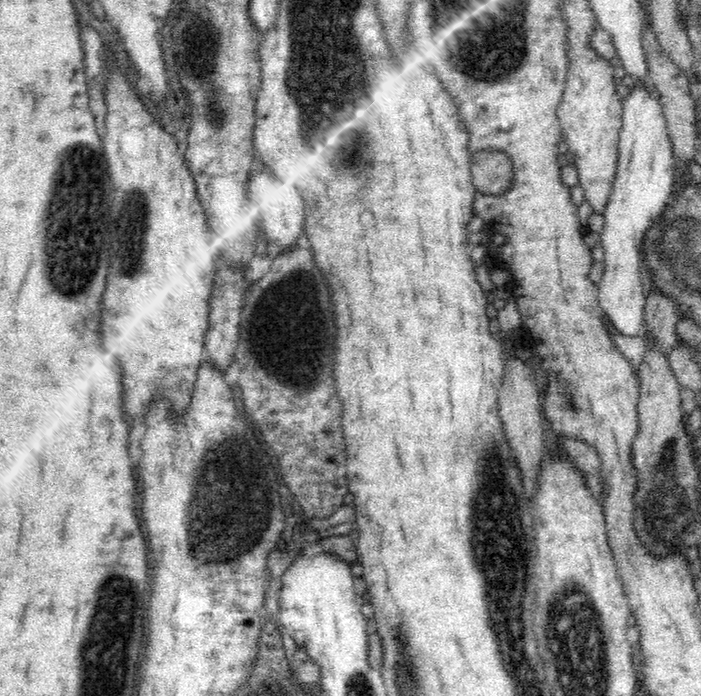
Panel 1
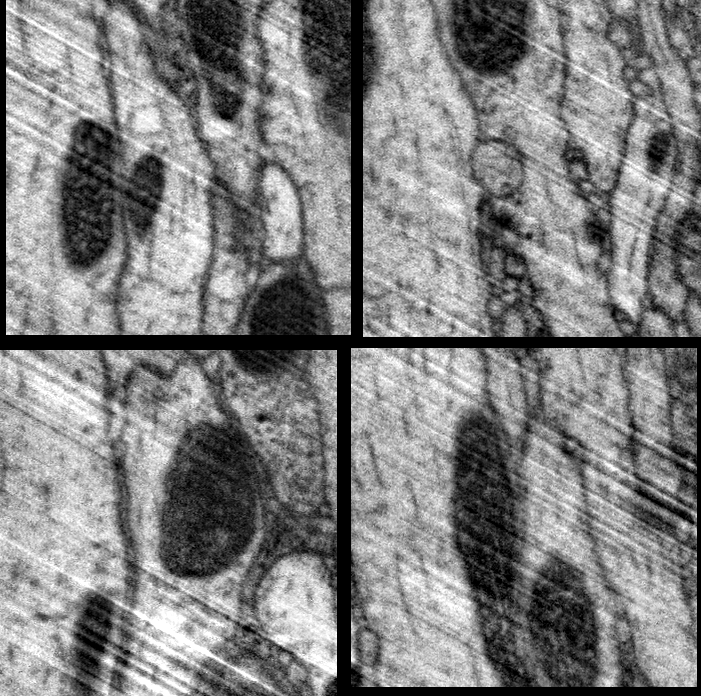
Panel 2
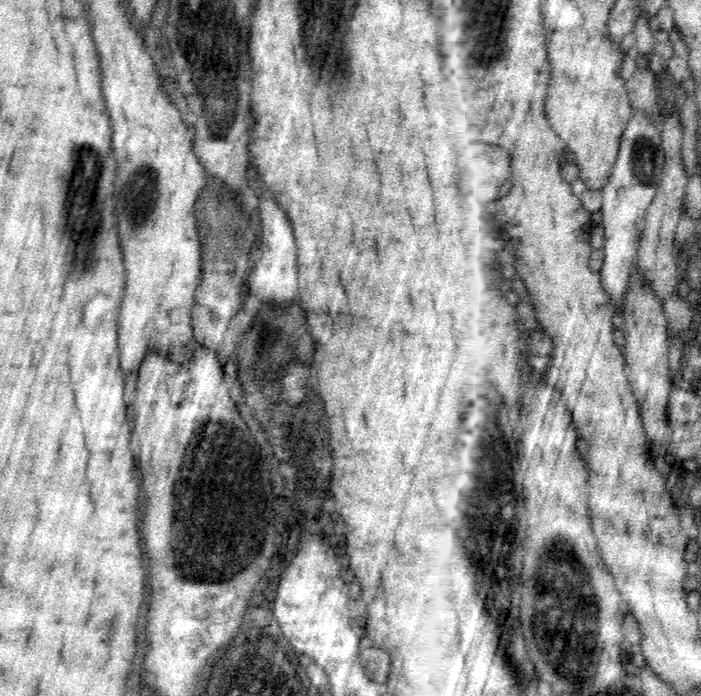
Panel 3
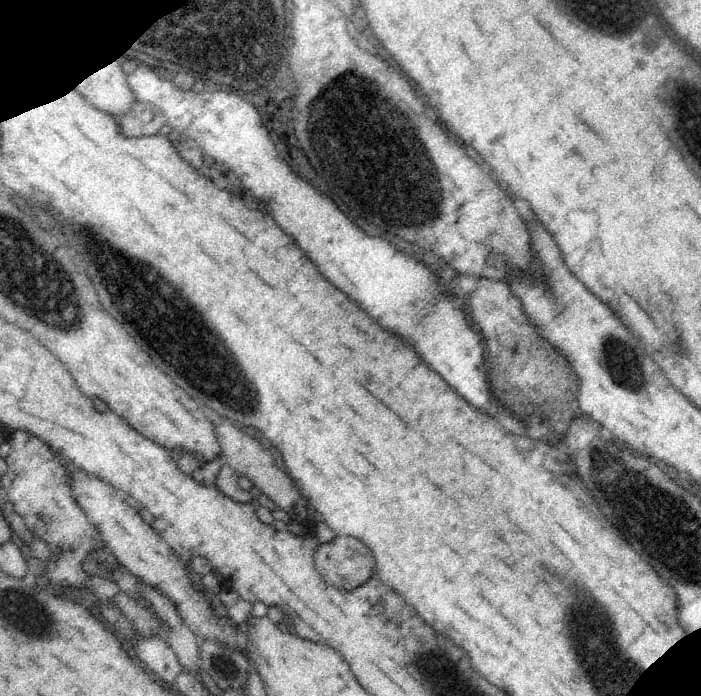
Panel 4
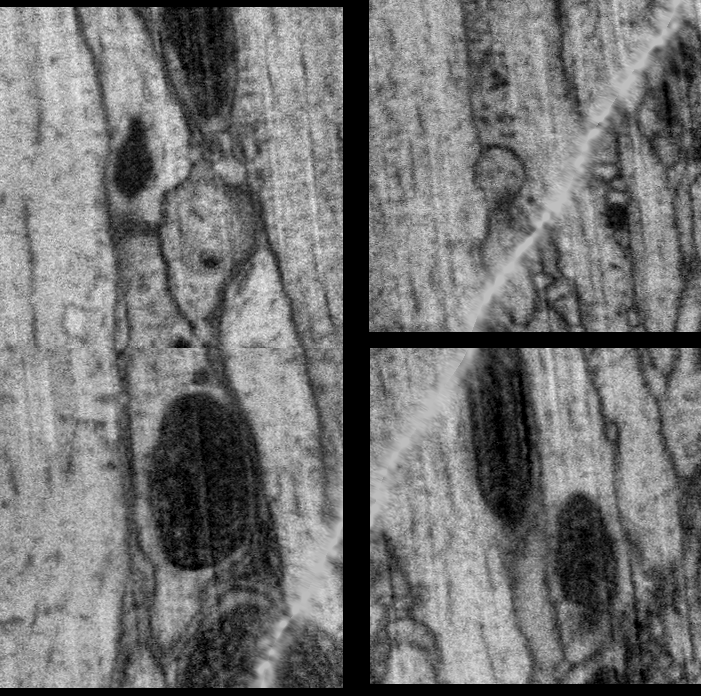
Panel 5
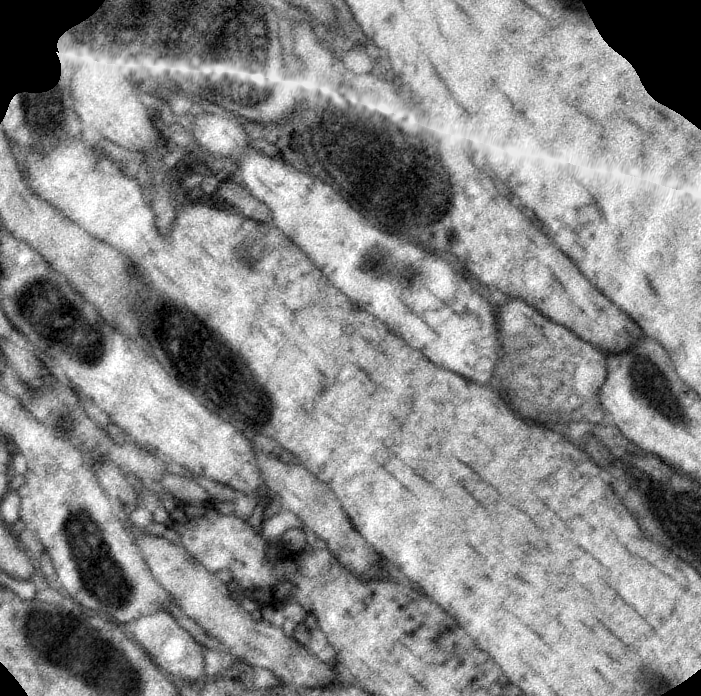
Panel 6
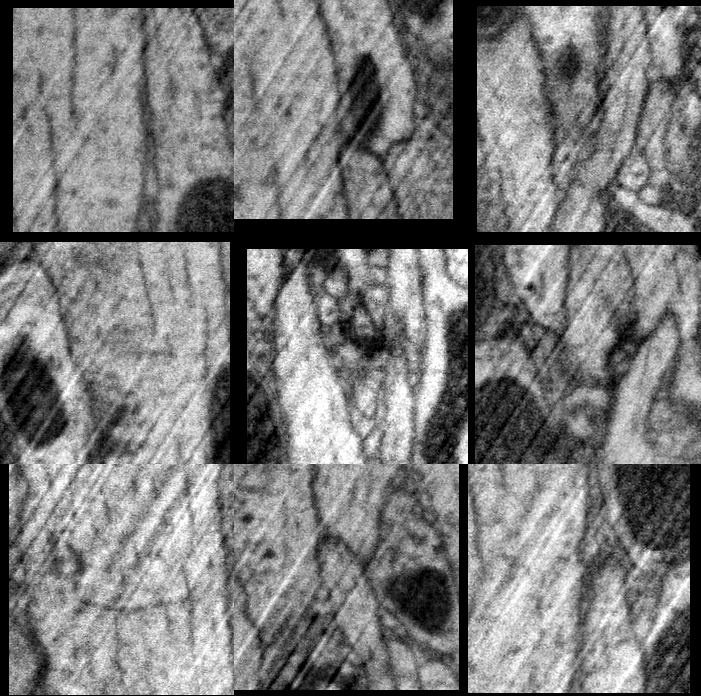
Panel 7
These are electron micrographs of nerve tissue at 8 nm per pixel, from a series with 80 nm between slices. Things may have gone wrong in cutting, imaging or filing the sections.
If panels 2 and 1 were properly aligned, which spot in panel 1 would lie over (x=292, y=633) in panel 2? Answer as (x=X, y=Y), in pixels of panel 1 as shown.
(x=313, y=625)

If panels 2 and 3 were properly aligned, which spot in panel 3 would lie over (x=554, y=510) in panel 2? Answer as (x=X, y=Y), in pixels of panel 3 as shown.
(x=558, y=511)

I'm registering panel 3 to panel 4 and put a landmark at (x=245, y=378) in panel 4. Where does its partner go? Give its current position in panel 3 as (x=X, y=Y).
(x=455, y=397)

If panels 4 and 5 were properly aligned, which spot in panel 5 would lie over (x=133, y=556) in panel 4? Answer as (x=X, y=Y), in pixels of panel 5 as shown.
(x=672, y=290)

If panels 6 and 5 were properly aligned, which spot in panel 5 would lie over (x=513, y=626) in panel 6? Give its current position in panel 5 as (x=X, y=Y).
(x=423, y=27)

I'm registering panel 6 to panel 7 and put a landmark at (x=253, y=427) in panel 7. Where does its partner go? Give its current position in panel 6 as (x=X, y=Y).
(x=224, y=381)

